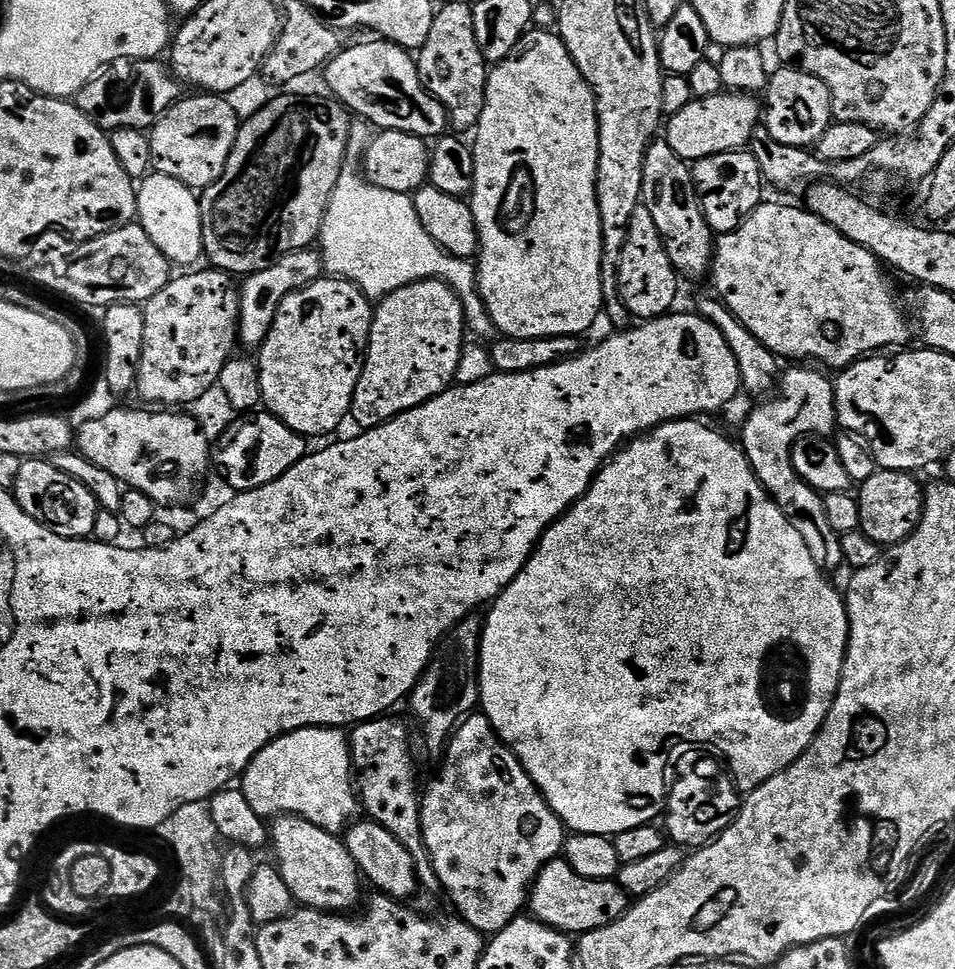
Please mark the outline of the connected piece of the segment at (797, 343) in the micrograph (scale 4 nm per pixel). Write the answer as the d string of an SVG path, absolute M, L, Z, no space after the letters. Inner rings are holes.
M762 202L754 211L732 232L725 232L715 241L715 255L712 258L710 269L710 281L716 287L715 295L723 301L725 307L729 309L744 324L746 330L752 332L754 336L761 340L766 347L777 358L792 360L788 362L815 362L825 369L836 368L843 370L855 364L865 354L876 354L881 350L896 350L911 338L912 332L908 329L908 320L904 317L904 308L900 305L900 300L896 297L896 292L892 289L892 280L887 276L885 265L880 263L878 257L873 252L866 250L861 244L850 242L841 234L833 224L828 224L822 218L818 218L813 212L809 212L807 207L795 208L792 204L768 204Z

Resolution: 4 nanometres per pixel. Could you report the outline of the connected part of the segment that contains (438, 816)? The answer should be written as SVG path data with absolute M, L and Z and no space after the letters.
M473 714L465 716L456 726L452 739L448 741L443 753L444 765L440 768L440 773L436 776L436 781L429 786L428 792L423 793L420 801L420 817L422 818L422 834L426 842L426 850L432 859L434 874L436 875L439 887L448 891L448 896L452 899L455 911L461 920L474 926L481 934L495 934L502 931L510 921L525 911L530 895L530 889L536 883L536 876L554 859L563 853L566 839L566 829L564 823L550 810L550 806L545 802L544 795L534 786L530 774L526 774L524 767L518 762L516 755L511 752L500 740L499 734L492 729L492 724L483 714Z

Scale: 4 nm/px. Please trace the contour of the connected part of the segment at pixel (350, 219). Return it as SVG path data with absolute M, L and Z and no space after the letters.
M352 162L345 163L342 174L338 178L338 186L334 186L334 194L330 198L320 227L318 251L324 261L325 269L333 277L357 284L373 302L379 302L389 292L407 284L416 284L419 280L442 280L456 291L462 302L467 331L471 335L473 332L476 335L473 337L484 342L491 341L497 335L494 322L486 310L486 302L480 293L477 265L471 259L459 260L458 257L441 250L438 242L434 242L434 238L426 234L426 226L418 222L418 210L414 210L414 202L409 193L391 192L374 186L367 176L358 171L357 165L356 168L352 165Z

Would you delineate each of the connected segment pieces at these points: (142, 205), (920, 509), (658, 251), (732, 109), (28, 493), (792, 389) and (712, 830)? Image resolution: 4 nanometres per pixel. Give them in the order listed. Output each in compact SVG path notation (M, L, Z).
M149 174L144 177L143 180L139 181L136 190L136 214L138 217L138 222L146 230L146 234L150 234L150 238L154 242L154 246L158 246L158 250L162 250L162 254L166 254L166 258L171 260L173 265L180 266L180 264L188 264L184 266L192 266L196 259L201 259L204 256L204 235L202 234L202 214L200 213L200 201L198 199L197 193L185 186L182 182L178 182L174 178L169 176L162 176L159 174Z
M880 468L870 478L866 478L864 484L859 485L858 499L860 501L860 531L866 538L881 546L900 544L910 536L918 526L918 522L924 513L925 485L916 481L917 477L911 472L899 472L898 470L886 470Z
M641 206L634 210L634 218L630 218L630 230L626 234L626 246L620 259L618 282L626 310L640 322L669 315L677 307L676 295L680 292L680 284L676 280L680 281L678 273L667 257L663 238L654 224L654 215Z
M725 90L705 100L695 98L690 106L678 110L678 114L667 117L666 139L670 149L678 158L695 162L723 152L739 152L752 143L754 130L762 124L762 104L755 95L747 92Z
M28 458L21 463L14 495L30 518L44 524L54 534L67 536L69 540L79 540L92 536L98 503L89 488L75 480L70 474L56 469L44 458Z
M815 367L789 368L792 369L779 377L778 391L775 395L760 402L765 404L758 405L745 418L744 429L741 430L740 436L738 435L738 443L744 449L746 458L758 482L766 490L766 494L770 499L775 500L782 514L790 518L794 530L798 530L798 534L806 538L806 546L810 546L810 554L814 554L814 562L831 570L845 563L840 545L841 537L834 530L834 526L830 526L824 496L810 487L802 478L802 474L798 474L798 470L794 470L792 447L801 436L814 435L828 438L837 431L836 390L833 381L827 380L823 376L825 373Z
M700 746L684 751L688 752L681 754L677 764L675 761L676 780L674 776L666 801L666 836L673 845L695 850L715 840L736 821L742 796L727 767L715 755L704 756L705 749Z

